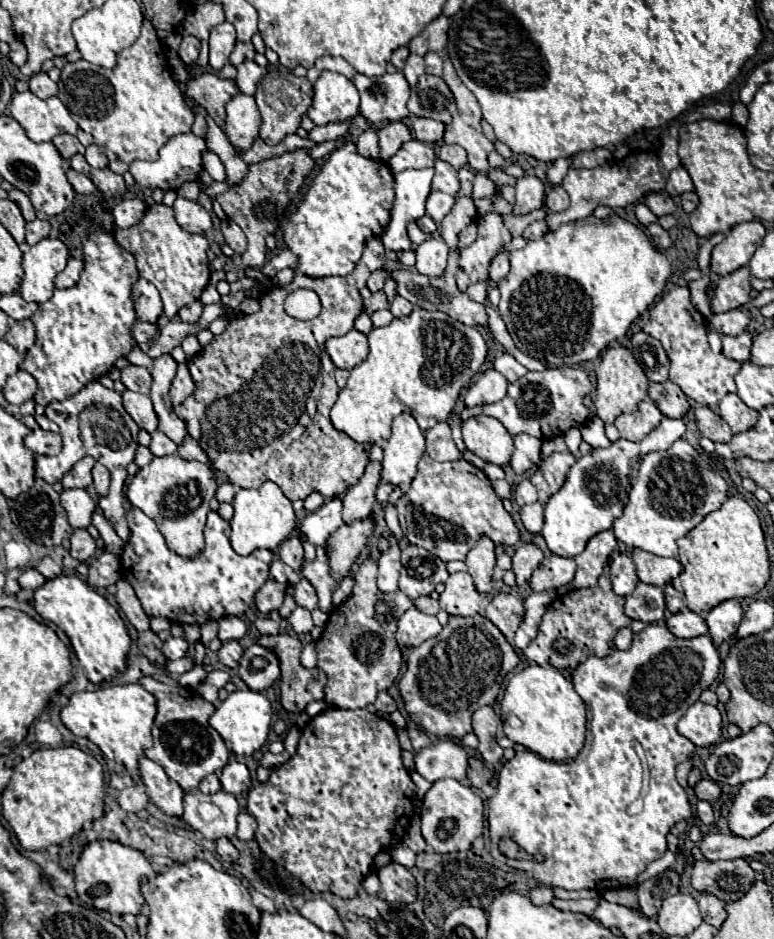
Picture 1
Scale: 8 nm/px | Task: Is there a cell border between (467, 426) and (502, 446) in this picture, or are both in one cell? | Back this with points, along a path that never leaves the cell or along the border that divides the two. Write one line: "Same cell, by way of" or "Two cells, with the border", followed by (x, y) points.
Same cell, by way of (484, 436)

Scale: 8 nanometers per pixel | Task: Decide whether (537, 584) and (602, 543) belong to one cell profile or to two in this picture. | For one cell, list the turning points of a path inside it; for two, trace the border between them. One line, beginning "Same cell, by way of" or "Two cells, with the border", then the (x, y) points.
Two cells, with the border (557, 590), (560, 587), (565, 587), (566, 585), (568, 585), (568, 583), (571, 583), (573, 581), (577, 569), (577, 563), (574, 558)

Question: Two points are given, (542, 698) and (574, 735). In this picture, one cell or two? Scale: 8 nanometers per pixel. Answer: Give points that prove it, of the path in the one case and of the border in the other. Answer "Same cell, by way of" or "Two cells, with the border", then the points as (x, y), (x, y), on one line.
Same cell, by way of (543, 720)

